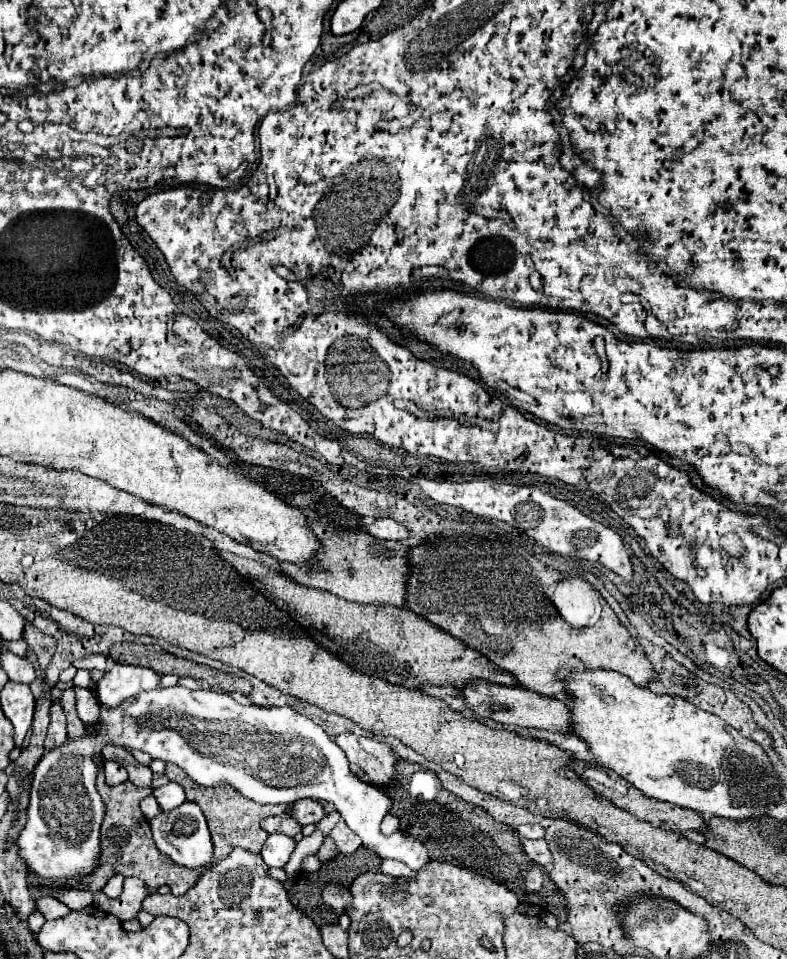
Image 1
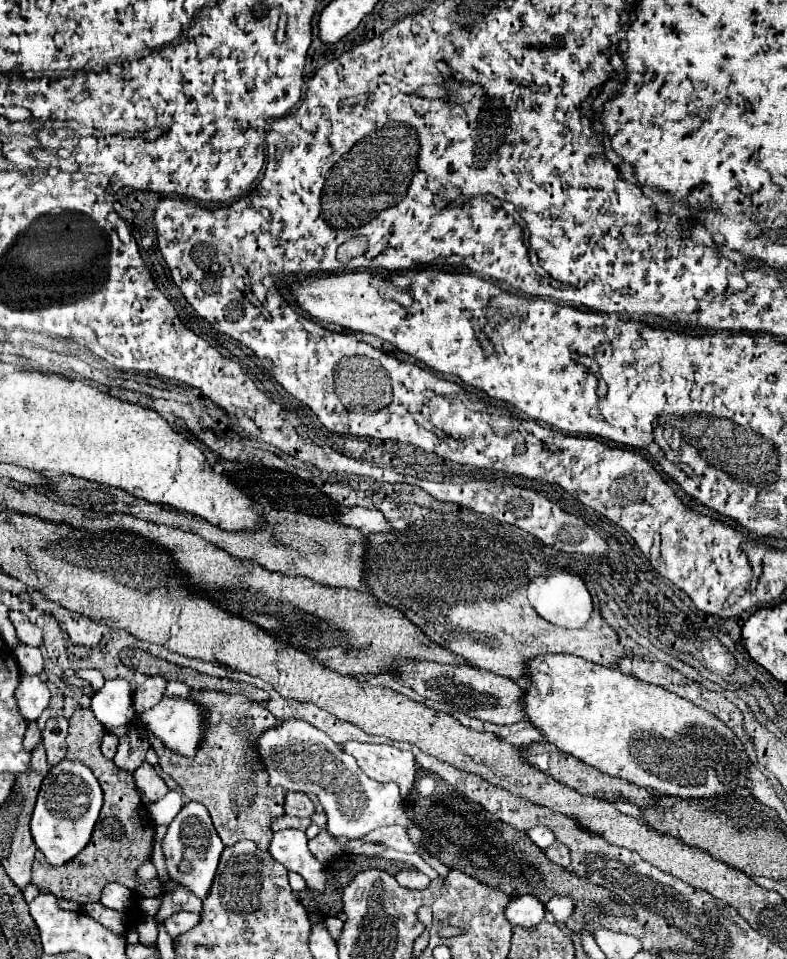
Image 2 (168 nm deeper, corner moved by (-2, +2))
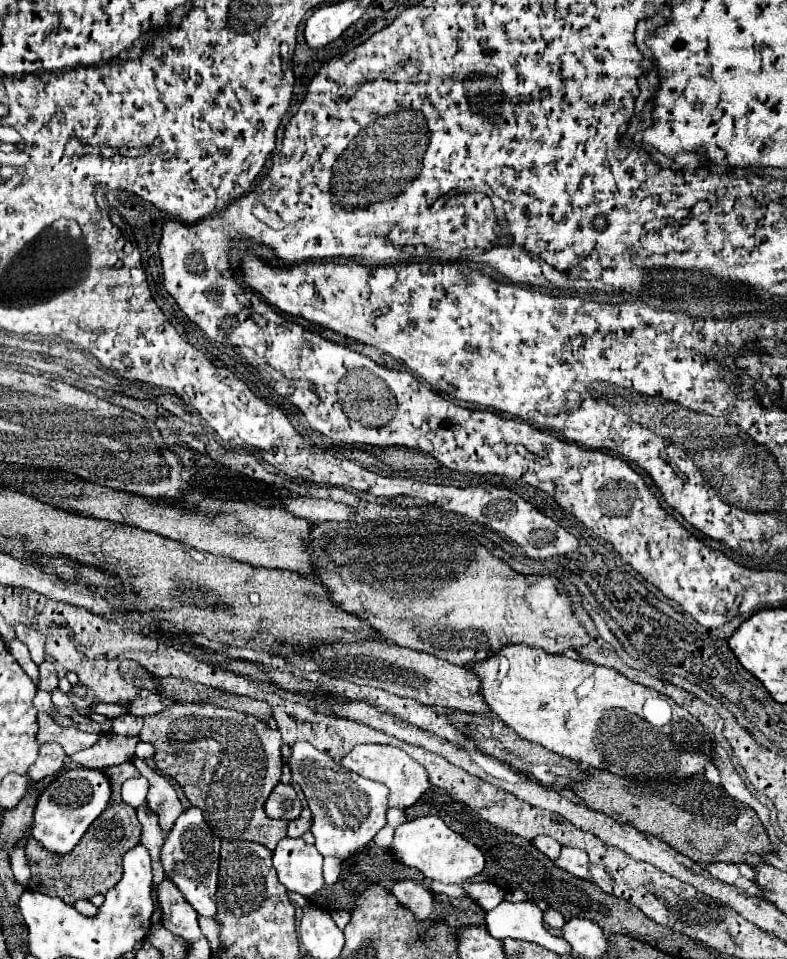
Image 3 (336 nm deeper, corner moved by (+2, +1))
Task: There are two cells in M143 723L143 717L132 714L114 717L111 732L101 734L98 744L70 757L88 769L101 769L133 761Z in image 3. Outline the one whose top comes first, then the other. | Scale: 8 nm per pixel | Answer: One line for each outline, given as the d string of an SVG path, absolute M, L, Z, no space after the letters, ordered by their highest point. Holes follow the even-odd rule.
M132 714L119 715L112 719L111 732L124 737L139 737L143 723L143 717L139 718Z
M108 732L101 734L99 743L70 756L88 769L101 769L133 761L139 737L124 737Z

